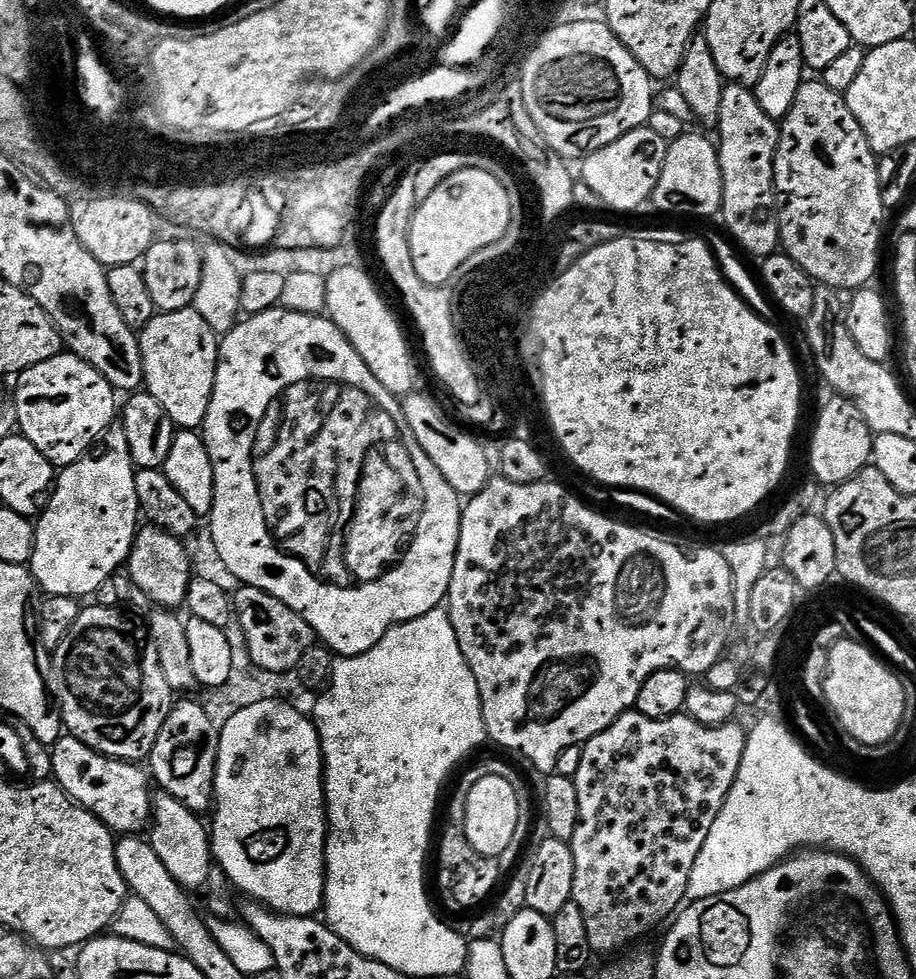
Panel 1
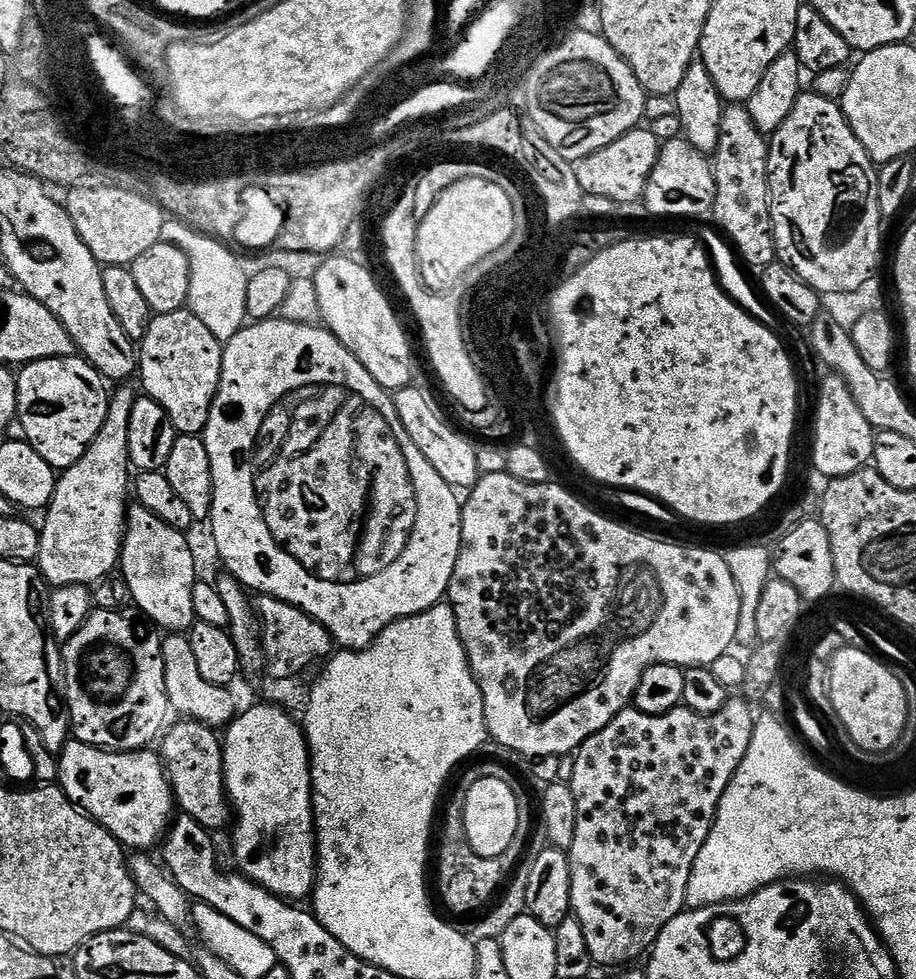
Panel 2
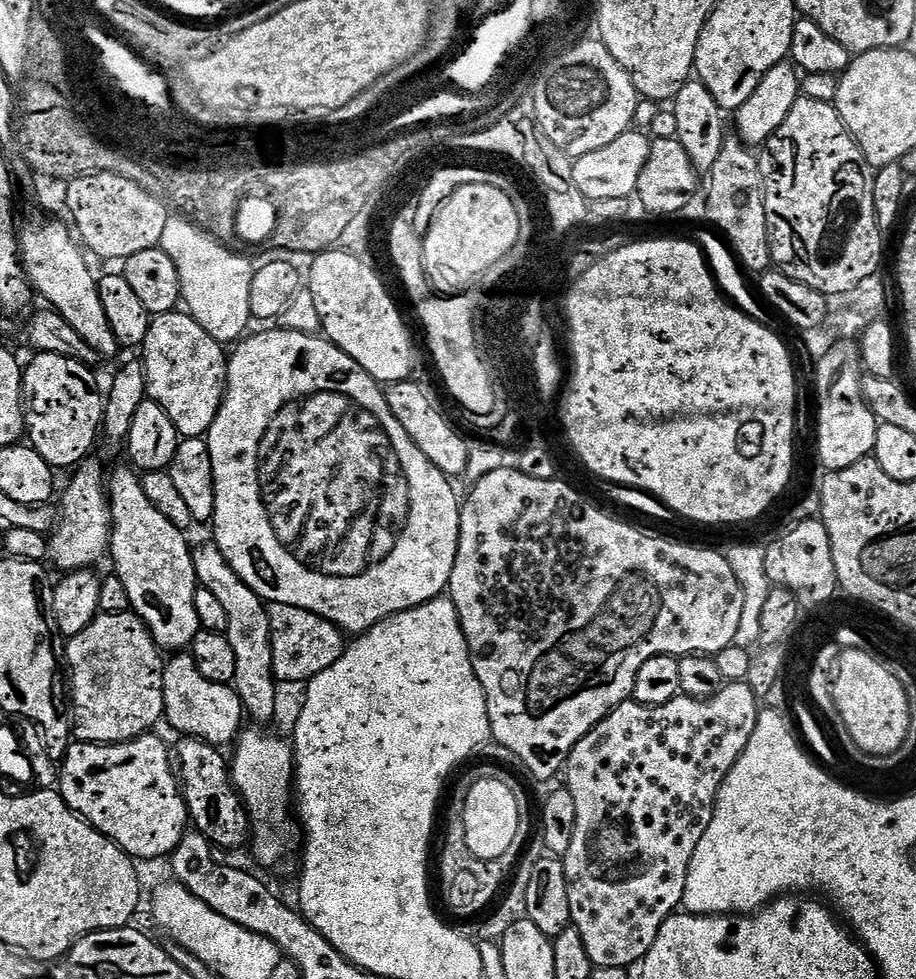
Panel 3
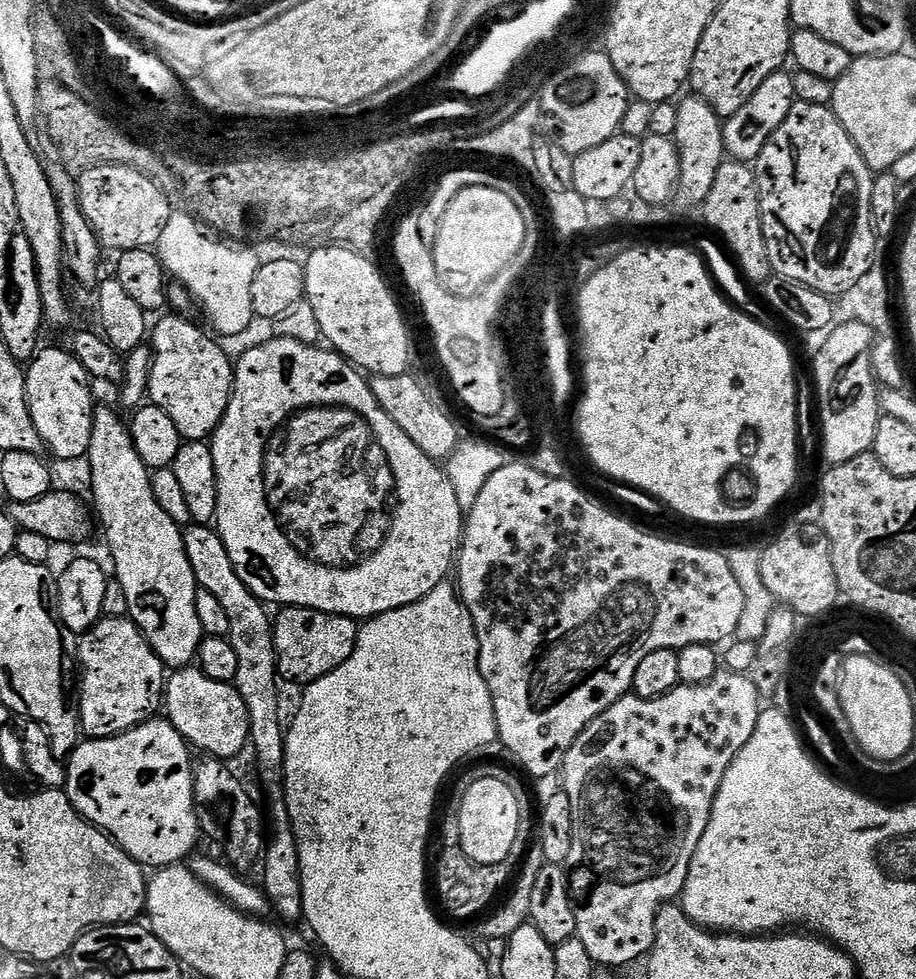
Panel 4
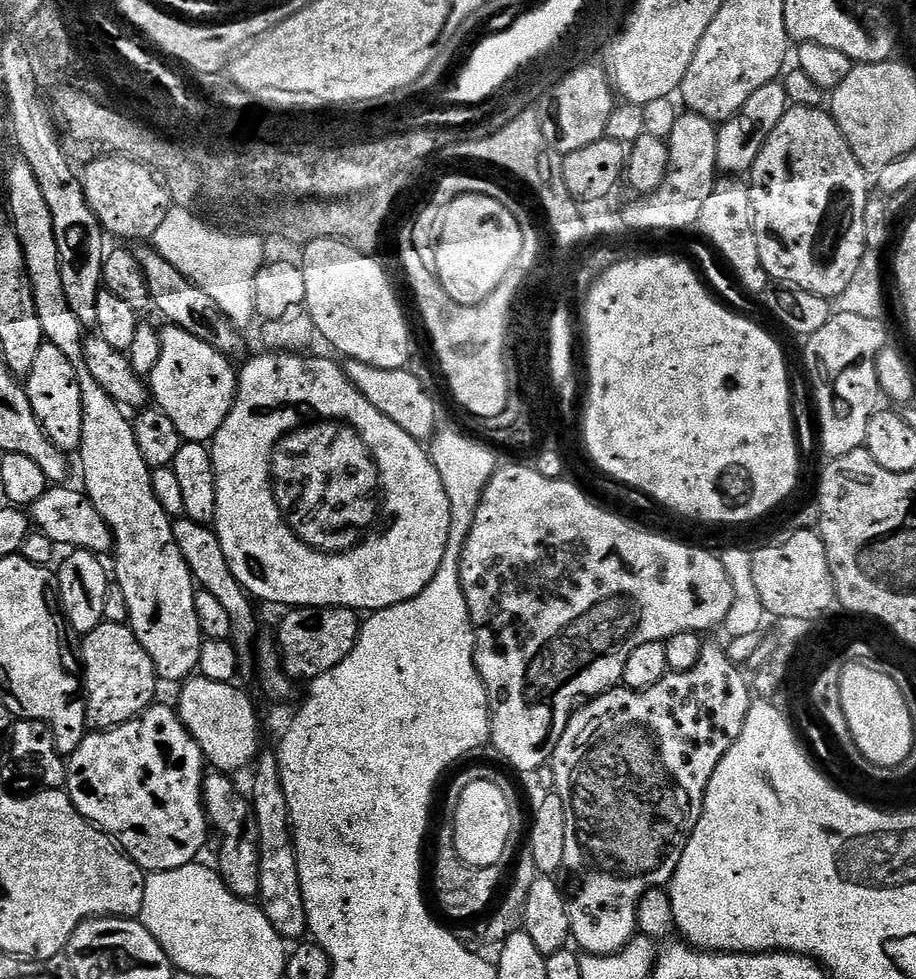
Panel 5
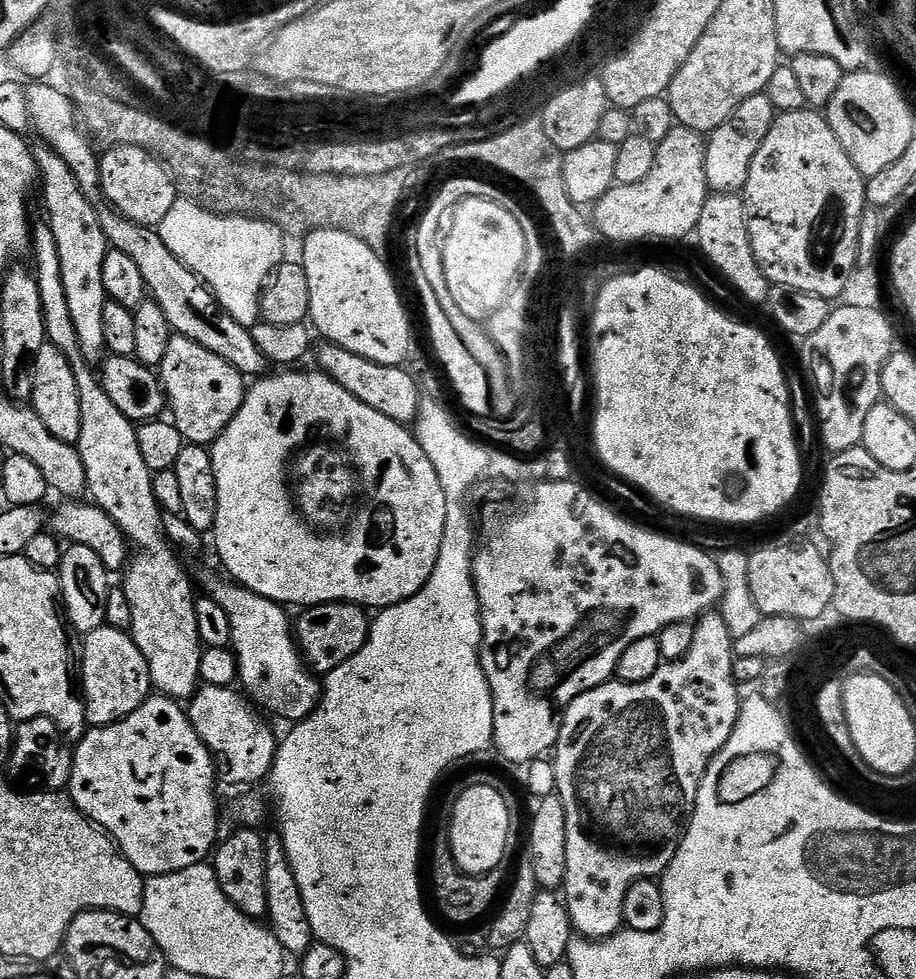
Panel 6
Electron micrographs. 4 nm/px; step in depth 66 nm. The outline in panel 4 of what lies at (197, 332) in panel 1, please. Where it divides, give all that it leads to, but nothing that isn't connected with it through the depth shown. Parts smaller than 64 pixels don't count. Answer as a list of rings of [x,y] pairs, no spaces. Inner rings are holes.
[[[161,315],[160,321],[155,321],[150,332],[150,347],[152,349],[152,373],[148,383],[148,396],[155,407],[166,410],[174,426],[178,426],[178,434],[185,440],[207,441],[228,409],[232,397],[232,381],[234,379],[234,364],[228,356],[199,328],[188,320],[183,320],[183,315]]]

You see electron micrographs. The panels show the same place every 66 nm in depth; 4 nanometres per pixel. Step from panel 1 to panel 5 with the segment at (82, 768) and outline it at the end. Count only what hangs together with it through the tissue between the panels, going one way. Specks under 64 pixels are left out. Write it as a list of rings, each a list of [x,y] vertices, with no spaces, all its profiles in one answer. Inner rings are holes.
[[[153,703],[151,708],[116,728],[89,731],[78,750],[66,760],[66,791],[76,809],[101,832],[107,832],[145,873],[178,870],[178,866],[193,863],[210,833],[210,821],[204,810],[204,752],[180,721],[179,711],[160,703]]]

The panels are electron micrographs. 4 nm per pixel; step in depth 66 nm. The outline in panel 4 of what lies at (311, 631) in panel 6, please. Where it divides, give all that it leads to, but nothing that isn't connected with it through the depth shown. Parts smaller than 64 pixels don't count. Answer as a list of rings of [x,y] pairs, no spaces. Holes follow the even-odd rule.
[[[291,606],[281,607],[277,612],[280,613],[274,616],[272,641],[276,644],[276,671],[283,679],[285,676],[299,686],[307,686],[350,658],[358,631],[357,621],[352,617]]]

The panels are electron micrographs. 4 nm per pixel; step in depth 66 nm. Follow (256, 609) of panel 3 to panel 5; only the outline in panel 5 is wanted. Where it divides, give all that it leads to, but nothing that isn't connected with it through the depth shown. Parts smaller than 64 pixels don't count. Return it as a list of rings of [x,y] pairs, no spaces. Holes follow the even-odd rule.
[[[176,518],[172,522],[172,533],[178,542],[178,550],[182,550],[182,558],[186,558],[186,566],[192,572],[193,581],[222,602],[223,609],[230,616],[231,642],[236,647],[237,655],[247,658],[252,652],[252,647],[254,647],[253,652],[257,647],[255,608],[257,605],[253,597],[249,596],[246,589],[238,582],[238,578],[234,578],[234,574],[228,569],[226,554],[222,554],[222,546],[215,531],[207,524],[199,524],[187,518]],[[261,751],[254,761],[256,773],[252,776],[250,803],[258,830],[258,903],[270,926],[278,930],[285,942],[296,942],[308,932],[306,902],[302,898],[302,878],[298,878],[298,858],[292,841],[292,819],[282,790],[280,758],[275,751]]]

